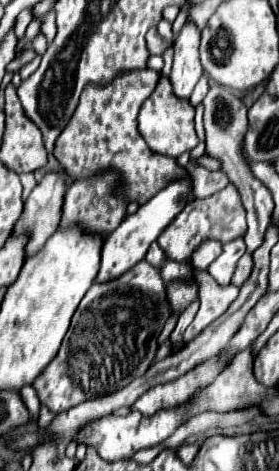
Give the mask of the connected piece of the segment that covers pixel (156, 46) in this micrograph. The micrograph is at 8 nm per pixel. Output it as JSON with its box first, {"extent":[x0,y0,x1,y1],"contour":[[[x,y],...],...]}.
{"extent":[146,28,168,56],"contour":[[[150,28],[150,30],[148,30],[146,42],[148,42],[148,52],[150,52],[150,54],[158,54],[158,56],[160,56],[160,54],[168,48],[168,44],[160,38],[160,34],[156,32],[156,28]]]}

